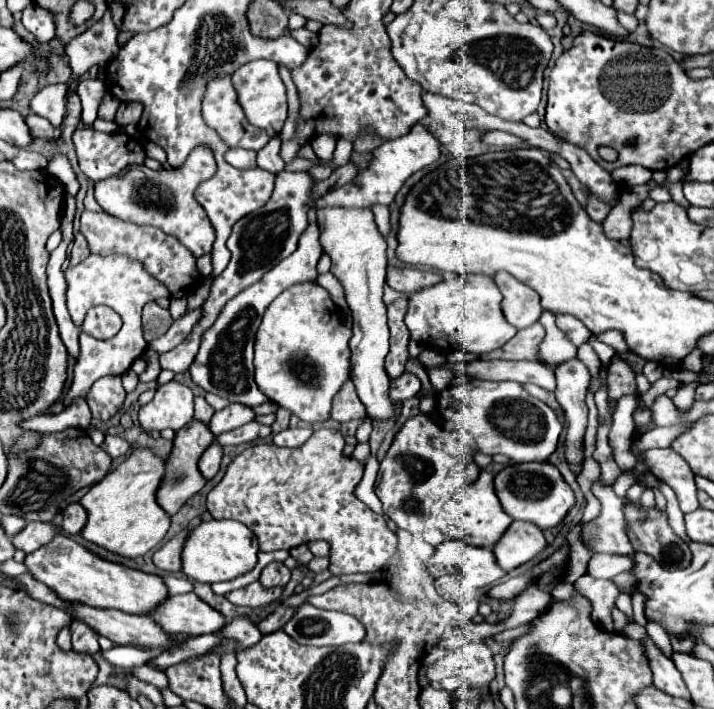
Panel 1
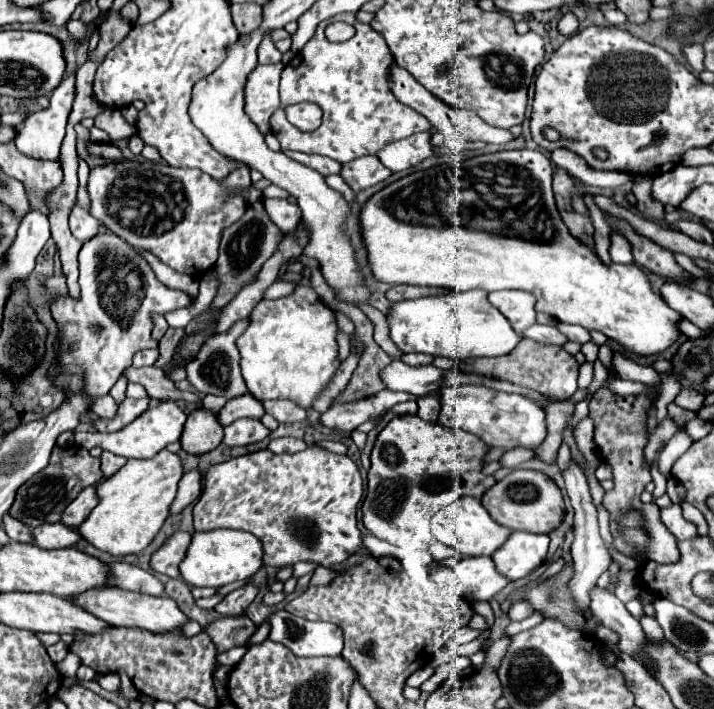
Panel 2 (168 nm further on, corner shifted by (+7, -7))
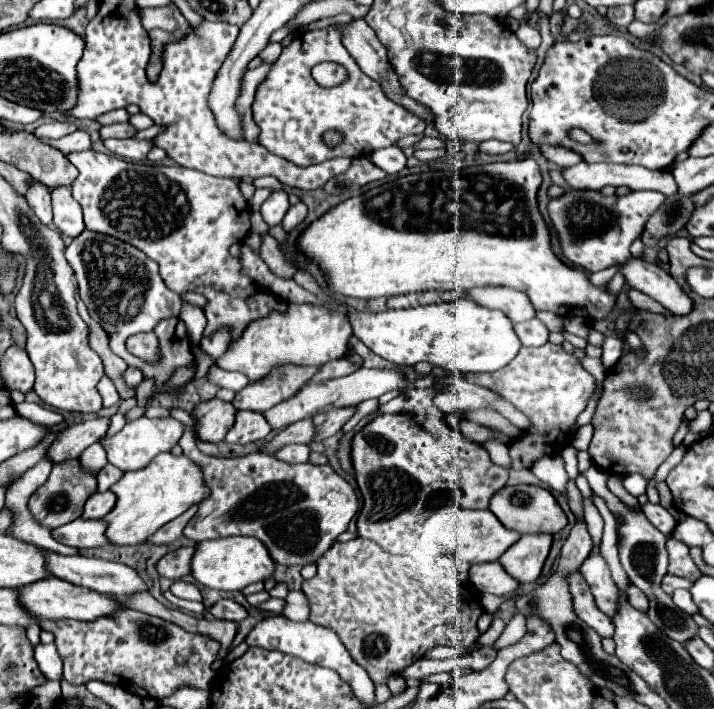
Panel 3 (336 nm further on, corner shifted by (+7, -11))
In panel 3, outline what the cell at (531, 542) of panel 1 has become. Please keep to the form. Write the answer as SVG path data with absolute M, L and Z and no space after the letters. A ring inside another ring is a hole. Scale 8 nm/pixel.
M549 534L521 536L503 554L503 560L499 560L499 562L521 584L535 582L543 570L549 548L551 548L551 536Z

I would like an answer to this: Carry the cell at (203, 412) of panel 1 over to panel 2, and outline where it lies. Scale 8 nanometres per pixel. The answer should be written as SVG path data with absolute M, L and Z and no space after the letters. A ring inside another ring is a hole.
M205 396L205 398L203 398L203 408L209 410L209 412L213 412L213 414L217 414L217 412L223 408L225 402L227 402L227 400L223 400L221 396Z

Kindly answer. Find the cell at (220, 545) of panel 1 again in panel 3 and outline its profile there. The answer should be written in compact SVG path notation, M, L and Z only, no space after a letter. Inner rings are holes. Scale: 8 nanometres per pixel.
M245 536L205 540L203 544L197 544L195 556L191 560L191 574L195 576L195 580L215 590L243 590L253 582L265 582L267 578L273 576L273 572L275 572L275 562L269 556L265 544L257 538L245 538Z

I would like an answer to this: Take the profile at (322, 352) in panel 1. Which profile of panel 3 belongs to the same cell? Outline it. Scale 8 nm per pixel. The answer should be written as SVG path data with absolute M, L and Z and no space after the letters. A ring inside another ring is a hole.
M289 304L289 308L291 312L287 312L287 316L255 320L255 324L251 324L251 328L243 332L243 340L235 344L235 352L225 352L217 360L217 366L223 370L243 372L251 382L255 382L279 364L321 366L347 354L347 342L353 336L353 330L345 314L335 314L321 306L309 304Z

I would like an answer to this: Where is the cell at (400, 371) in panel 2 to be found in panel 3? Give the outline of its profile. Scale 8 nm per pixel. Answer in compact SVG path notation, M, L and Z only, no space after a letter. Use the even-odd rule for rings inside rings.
M359 368L357 372L343 376L343 378L331 378L325 382L311 382L307 386L303 386L295 396L279 402L277 406L269 408L265 412L265 420L269 422L269 426L273 430L281 430L287 428L291 424L295 424L297 420L303 418L313 418L315 414L321 412L329 412L335 408L347 408L347 406L357 406L359 402L367 400L367 398L379 398L381 394L395 390L395 388L405 388L407 380L403 376L399 376L393 370L369 370L369 368Z

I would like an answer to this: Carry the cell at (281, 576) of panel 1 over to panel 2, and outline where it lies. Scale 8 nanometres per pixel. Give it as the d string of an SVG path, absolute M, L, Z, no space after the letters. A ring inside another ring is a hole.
M247 584L231 594L225 596L225 600L221 604L217 604L217 612L221 612L223 616L239 616L241 612L247 610L247 606L255 600L255 596L259 594L259 588L255 584Z

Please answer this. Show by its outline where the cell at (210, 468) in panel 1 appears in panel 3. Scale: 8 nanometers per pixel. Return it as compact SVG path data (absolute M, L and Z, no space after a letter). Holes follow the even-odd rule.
M195 506L191 512L185 512L183 516L171 520L171 524L165 524L165 526L163 526L159 532L155 532L155 536L151 536L147 542L151 542L151 544L171 544L171 542L175 542L175 540L181 536L185 524L193 518L195 512L197 512L197 506Z

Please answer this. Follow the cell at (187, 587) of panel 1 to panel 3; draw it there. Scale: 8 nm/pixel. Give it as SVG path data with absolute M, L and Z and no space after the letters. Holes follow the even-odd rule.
M43 550L43 554L45 554L47 572L51 572L55 578L67 580L71 584L77 584L77 586L83 586L83 588L89 588L89 590L95 590L101 594L113 594L113 596L129 596L133 592L147 590L143 580L139 580L139 574L131 572L131 568L127 568L125 564L107 562L107 560L99 560L99 558L85 558L85 556L61 556L51 550Z

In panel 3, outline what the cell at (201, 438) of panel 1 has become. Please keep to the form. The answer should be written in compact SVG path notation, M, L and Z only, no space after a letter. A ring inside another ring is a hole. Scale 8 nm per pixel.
M219 398L201 402L193 410L193 418L197 420L195 434L205 442L221 442L233 426L235 414L237 410L231 402L223 402Z

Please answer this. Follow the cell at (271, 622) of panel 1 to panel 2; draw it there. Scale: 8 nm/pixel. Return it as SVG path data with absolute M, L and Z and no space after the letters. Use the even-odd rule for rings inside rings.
M235 616L235 618L221 618L211 622L205 632L215 640L215 646L219 652L235 648L235 646L247 646L249 638L257 632L257 624L251 618Z

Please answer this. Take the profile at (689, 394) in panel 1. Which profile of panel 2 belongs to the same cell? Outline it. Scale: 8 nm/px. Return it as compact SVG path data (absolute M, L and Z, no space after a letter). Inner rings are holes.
M665 416L661 420L661 424L649 434L649 442L645 446L645 460L647 460L647 466L653 468L661 448L679 432L679 424L671 418L671 416Z

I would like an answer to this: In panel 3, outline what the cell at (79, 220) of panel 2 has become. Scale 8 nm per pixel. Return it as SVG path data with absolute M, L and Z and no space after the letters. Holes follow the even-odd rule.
M69 186L51 188L51 204L53 204L53 224L61 234L75 238L79 236L79 232L85 230L81 208L73 200Z

